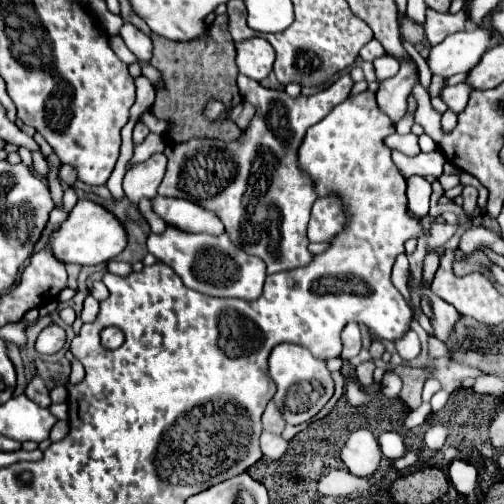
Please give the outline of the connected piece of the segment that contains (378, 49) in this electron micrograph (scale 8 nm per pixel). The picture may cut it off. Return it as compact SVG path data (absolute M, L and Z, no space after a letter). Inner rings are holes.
M375 38L361 48L361 58L363 58L365 62L373 62L375 58L379 58L379 56L383 56L383 54L385 54L385 50L383 50L381 42L375 40Z

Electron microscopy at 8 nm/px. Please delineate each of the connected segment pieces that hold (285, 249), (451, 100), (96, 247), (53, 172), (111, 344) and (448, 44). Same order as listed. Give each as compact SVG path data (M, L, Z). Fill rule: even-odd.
M242 74L237 77L237 86L244 101L257 108L249 126L233 142L191 138L181 144L167 144L169 166L159 194L189 200L213 212L225 224L225 232L235 246L251 256L259 256L267 264L267 274L307 266L313 258L307 248L307 222L317 194L315 180L299 168L299 146L309 126L347 100L353 80L349 74L343 74L329 88L299 98L263 88Z
M461 82L461 84L457 84L457 86L445 88L445 90L441 92L441 100L447 104L449 110L453 110L455 114L459 114L459 112L463 112L465 106L467 106L469 92L471 92L471 88L469 88L469 86L463 86L463 82Z
M79 200L75 208L69 212L67 220L61 224L61 228L51 232L47 248L63 264L89 266L89 264L101 264L113 260L117 254L123 252L125 244L127 244L125 230L113 214L109 214L105 208L101 208L91 200Z
M55 164L49 168L49 174L47 174L47 184L51 188L51 196L53 196L57 206L61 204L61 198L63 198L63 186L59 180L59 170L61 170L61 164Z
M103 328L101 330L101 344L105 348L119 348L123 344L123 332L119 328Z
M483 28L463 30L447 36L441 44L431 46L427 66L433 76L449 78L453 74L467 74L489 48L491 32Z

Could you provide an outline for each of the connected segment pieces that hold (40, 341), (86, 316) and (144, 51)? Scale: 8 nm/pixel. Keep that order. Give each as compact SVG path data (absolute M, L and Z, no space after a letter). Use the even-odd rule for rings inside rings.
M51 324L47 328L41 330L41 334L37 336L35 348L39 354L55 354L57 350L61 350L65 344L65 330L57 324Z
M87 296L85 300L85 308L81 312L81 320L87 324L87 322L95 322L97 320L97 314L99 314L99 302L93 298L93 296Z
M129 22L123 24L121 36L123 36L127 48L137 56L139 62L149 62L151 60L151 48L153 46L151 46L151 38L149 36L145 36L141 30L137 30Z

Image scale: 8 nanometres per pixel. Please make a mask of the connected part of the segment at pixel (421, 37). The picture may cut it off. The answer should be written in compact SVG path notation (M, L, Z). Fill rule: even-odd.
M401 14L397 16L399 20L399 32L401 32L401 38L411 42L413 46L425 46L427 40L425 40L425 26L411 20L407 14Z

